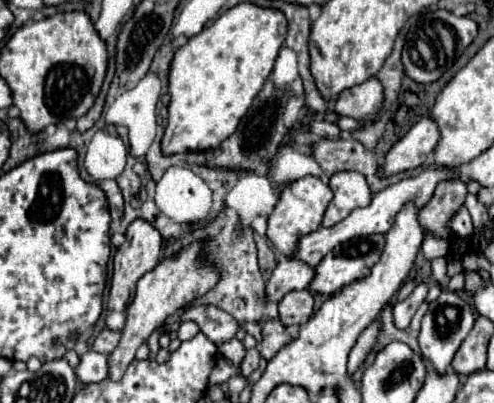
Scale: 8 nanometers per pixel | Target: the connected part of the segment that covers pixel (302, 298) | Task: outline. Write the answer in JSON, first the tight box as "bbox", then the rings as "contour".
{"bbox":[280,291,314,325],"contour":[[[290,291],[280,301],[280,321],[284,325],[302,325],[314,311],[314,299],[310,291]]]}

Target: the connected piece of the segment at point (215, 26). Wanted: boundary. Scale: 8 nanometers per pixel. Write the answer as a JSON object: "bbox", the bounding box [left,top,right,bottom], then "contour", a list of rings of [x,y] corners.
{"bbox":[162,3,288,153],"contour":[[[240,3],[226,13],[222,13],[214,23],[204,27],[196,37],[188,39],[178,53],[174,53],[174,61],[170,63],[168,73],[168,125],[162,137],[162,153],[186,153],[186,151],[210,151],[216,149],[226,137],[230,137],[240,119],[246,115],[252,99],[262,89],[266,77],[270,75],[276,55],[284,43],[288,31],[286,17],[276,9],[262,9],[252,3]]]}

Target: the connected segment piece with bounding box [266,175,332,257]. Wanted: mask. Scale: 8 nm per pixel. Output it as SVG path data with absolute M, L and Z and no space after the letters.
M306 175L302 179L288 183L280 195L280 203L274 207L272 215L268 217L268 233L266 235L272 241L274 249L278 249L286 257L292 257L298 249L300 237L308 235L320 227L324 211L330 201L332 201L332 189L326 183L322 183L320 177Z

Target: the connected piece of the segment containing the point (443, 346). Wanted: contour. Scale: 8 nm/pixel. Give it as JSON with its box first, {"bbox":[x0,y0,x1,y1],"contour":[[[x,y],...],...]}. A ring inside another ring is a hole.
{"bbox":[418,291,474,375],"contour":[[[444,291],[434,303],[430,303],[430,309],[428,309],[428,313],[426,313],[424,319],[422,319],[422,329],[420,329],[420,335],[418,335],[418,343],[420,343],[422,355],[436,367],[436,371],[438,371],[440,375],[444,375],[444,373],[450,371],[452,357],[454,357],[454,353],[458,351],[460,343],[462,343],[462,341],[466,339],[466,335],[470,333],[472,325],[474,325],[474,311],[472,311],[472,307],[470,307],[464,299],[460,299],[456,293]],[[444,307],[454,307],[454,309],[458,311],[458,321],[456,321],[456,323],[450,323],[450,321],[444,317],[444,313],[442,313]]]}

